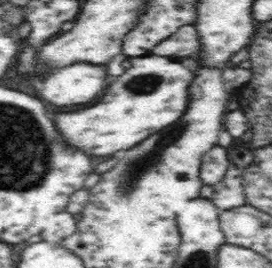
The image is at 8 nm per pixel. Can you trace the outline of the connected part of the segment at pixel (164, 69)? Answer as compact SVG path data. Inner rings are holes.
M142 56L129 58L132 63L116 82L112 82L104 96L86 110L56 112L58 130L62 130L65 142L78 146L92 156L110 156L118 150L128 150L146 140L150 134L156 134L160 128L174 124L186 110L188 104L188 86L196 76L192 68L185 66L181 59L164 58L164 56ZM144 80L154 80L154 88L142 92Z

